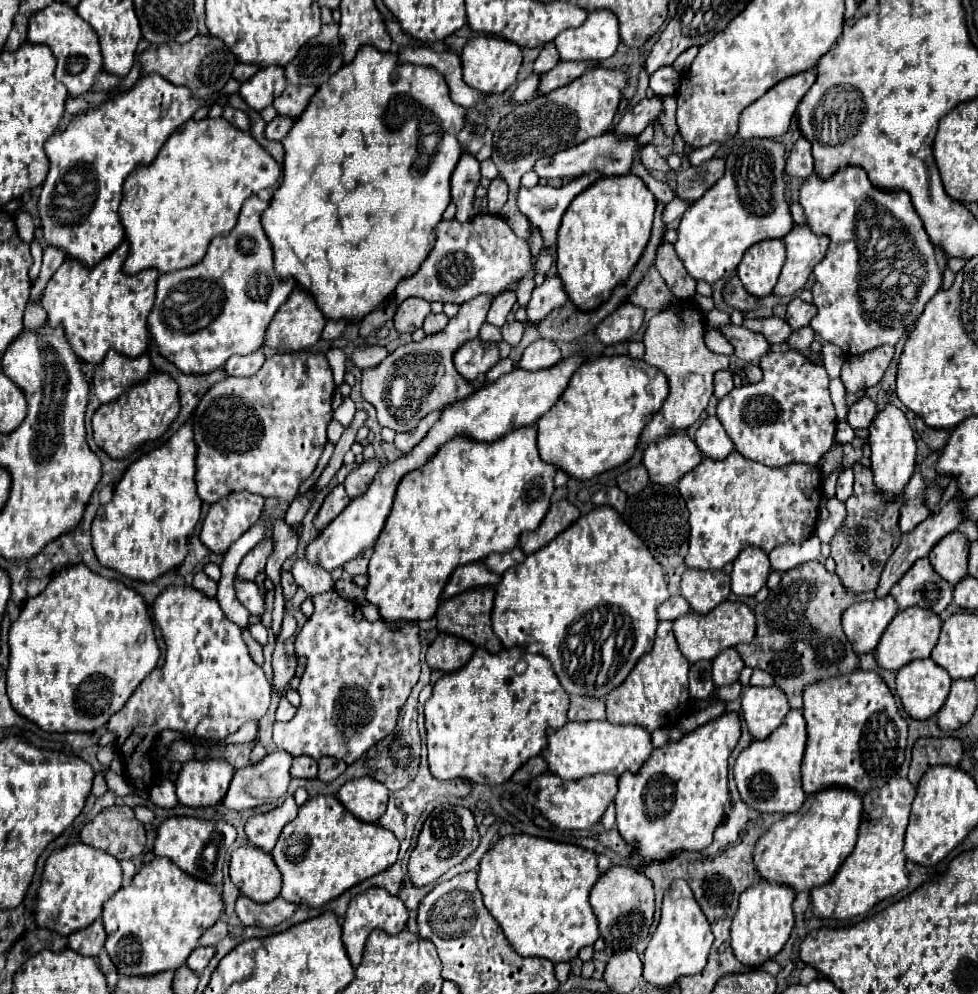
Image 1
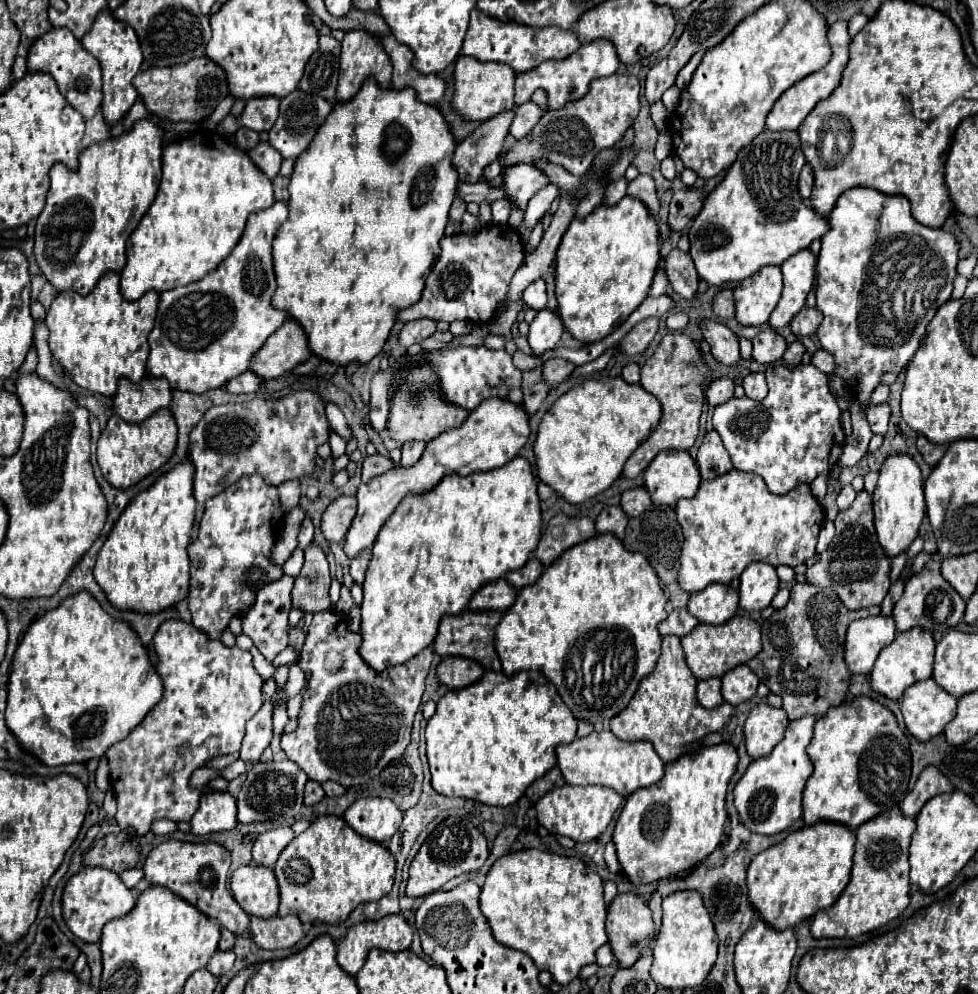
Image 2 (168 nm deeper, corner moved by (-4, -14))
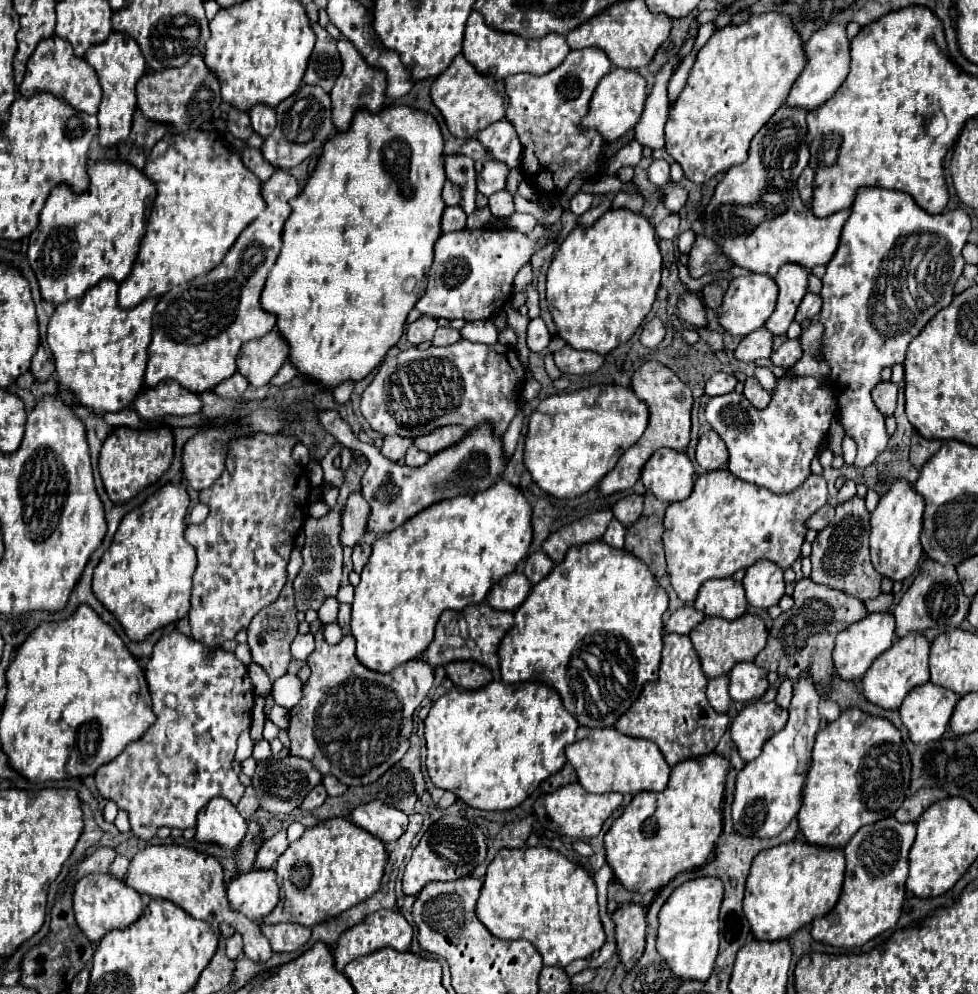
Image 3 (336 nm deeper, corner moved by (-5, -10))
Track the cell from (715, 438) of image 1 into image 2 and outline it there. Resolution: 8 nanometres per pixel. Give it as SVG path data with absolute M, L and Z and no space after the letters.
M715 430L707 432L703 438L703 444L699 446L697 466L699 466L699 472L703 478L717 478L717 476L723 476L725 472L733 470L731 458L721 442L721 436Z

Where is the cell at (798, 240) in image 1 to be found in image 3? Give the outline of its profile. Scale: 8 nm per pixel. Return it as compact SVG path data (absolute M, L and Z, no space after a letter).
M790 264L782 266L782 270L778 270L778 274L774 276L774 282L778 286L778 302L776 310L766 320L766 328L774 336L786 334L788 326L792 324L796 308L806 294L806 280L808 280L808 270Z

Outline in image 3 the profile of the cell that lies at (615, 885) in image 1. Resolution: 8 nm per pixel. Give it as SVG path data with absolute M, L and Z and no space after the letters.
M624 904L614 914L618 954L626 970L632 970L636 960L644 954L646 944L646 912L640 904Z

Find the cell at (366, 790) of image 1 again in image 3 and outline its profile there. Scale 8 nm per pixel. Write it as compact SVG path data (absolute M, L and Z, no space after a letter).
M368 802L352 812L352 822L382 842L398 840L408 828L408 816L384 802Z

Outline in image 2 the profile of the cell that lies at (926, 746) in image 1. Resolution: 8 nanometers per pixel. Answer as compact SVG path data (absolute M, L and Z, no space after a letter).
M927 766L919 774L913 790L901 802L901 810L905 816L917 816L929 798L933 798L935 794L951 792L951 790L953 790L951 780L937 766Z

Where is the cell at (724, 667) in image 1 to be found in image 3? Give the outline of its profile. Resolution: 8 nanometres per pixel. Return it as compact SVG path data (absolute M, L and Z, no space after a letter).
M742 662L730 672L730 698L734 702L750 702L762 698L768 690L768 672L754 662Z

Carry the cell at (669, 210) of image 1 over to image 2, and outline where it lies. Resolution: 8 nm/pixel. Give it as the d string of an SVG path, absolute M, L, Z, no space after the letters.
M661 260L659 266L657 266L657 272L655 272L655 278L653 278L653 284L651 284L647 296L663 296L663 294L667 294L667 286L669 286L669 282L667 282L665 266L663 266L663 260Z

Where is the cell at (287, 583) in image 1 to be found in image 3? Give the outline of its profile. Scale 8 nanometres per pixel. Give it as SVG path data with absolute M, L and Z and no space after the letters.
M260 740L256 746L254 746L254 754L252 754L254 760L258 762L266 762L268 758L272 758L272 750L270 750L270 744L266 740Z

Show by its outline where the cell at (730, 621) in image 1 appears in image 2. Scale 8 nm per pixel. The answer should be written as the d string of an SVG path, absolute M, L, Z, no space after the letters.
M733 616L731 620L719 626L697 624L693 632L681 638L681 646L693 676L697 680L705 680L713 676L723 676L735 666L749 662L761 650L761 632L759 632L759 624L749 616Z

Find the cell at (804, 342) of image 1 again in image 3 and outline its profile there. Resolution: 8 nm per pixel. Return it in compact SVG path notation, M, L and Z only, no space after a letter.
M788 340L770 358L780 368L792 368L802 358L802 346L798 340Z

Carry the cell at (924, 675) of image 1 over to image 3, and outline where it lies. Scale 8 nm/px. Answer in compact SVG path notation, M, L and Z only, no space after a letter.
M932 682L912 690L898 710L910 740L914 744L928 744L940 738L950 722L956 702L956 692Z

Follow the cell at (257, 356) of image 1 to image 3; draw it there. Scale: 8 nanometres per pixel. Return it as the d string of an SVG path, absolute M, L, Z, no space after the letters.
M234 374L230 376L228 380L220 382L214 392L220 396L220 398L228 398L228 400L238 400L244 392L246 392L248 384L246 384L246 378L242 378L242 374Z

